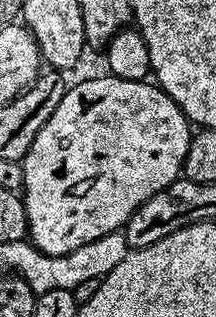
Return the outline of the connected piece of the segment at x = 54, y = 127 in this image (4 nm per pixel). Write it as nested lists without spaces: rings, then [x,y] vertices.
[[[108,73],[97,75],[94,79],[85,79],[66,90],[63,101],[55,105],[55,113],[47,117],[43,129],[35,133],[35,141],[27,149],[25,158],[20,160],[23,169],[23,198],[25,201],[25,212],[27,213],[27,225],[29,233],[28,242],[38,247],[44,255],[66,255],[79,245],[87,245],[91,241],[99,241],[99,237],[107,237],[107,233],[115,233],[124,228],[125,222],[133,216],[135,209],[143,205],[155,193],[167,189],[174,181],[182,178],[185,158],[187,157],[187,145],[191,136],[191,124],[189,118],[171,101],[166,91],[161,90],[156,82],[140,79],[139,81],[123,81],[123,77],[115,77]]]

